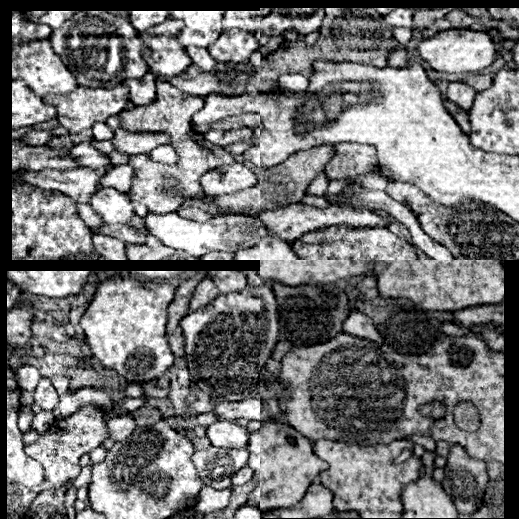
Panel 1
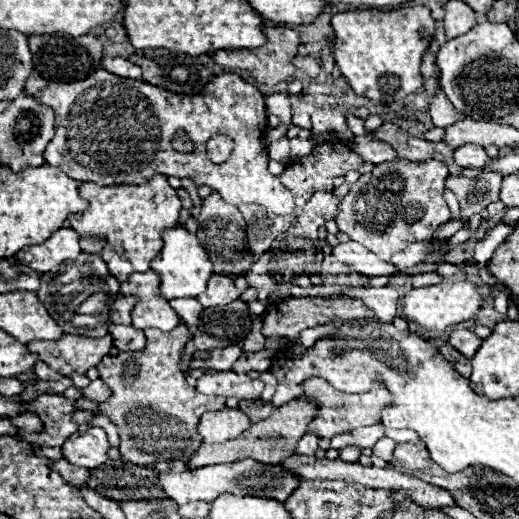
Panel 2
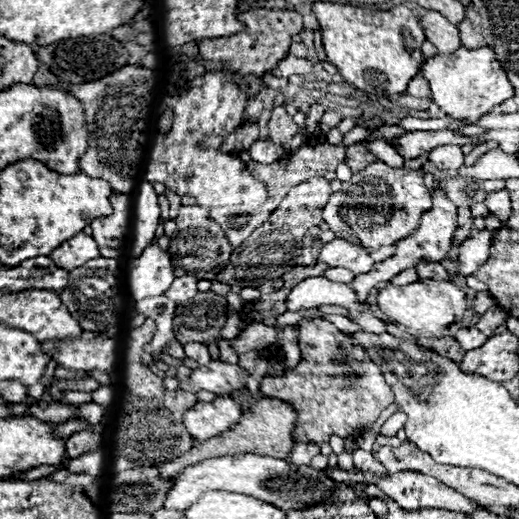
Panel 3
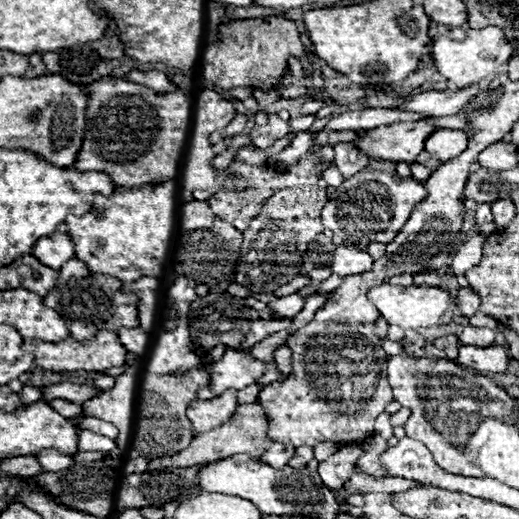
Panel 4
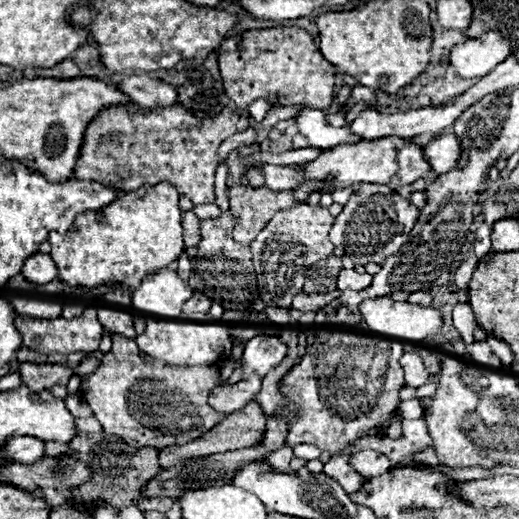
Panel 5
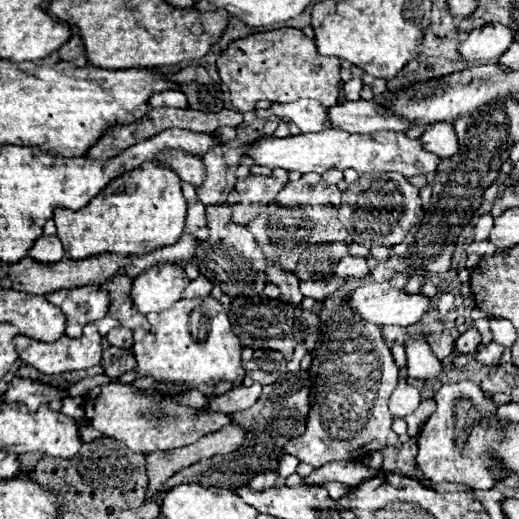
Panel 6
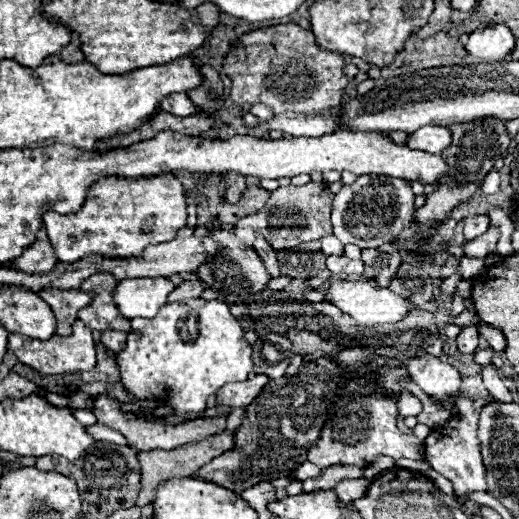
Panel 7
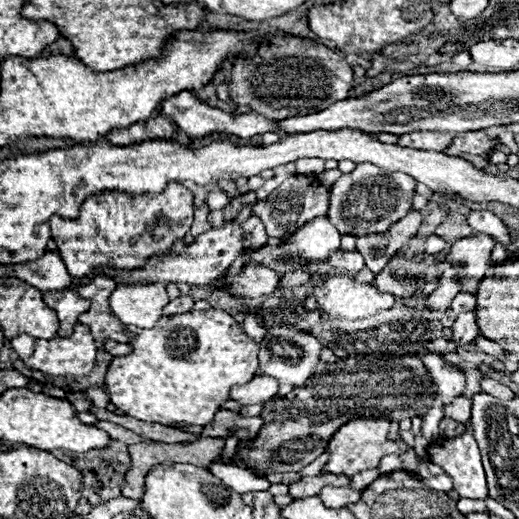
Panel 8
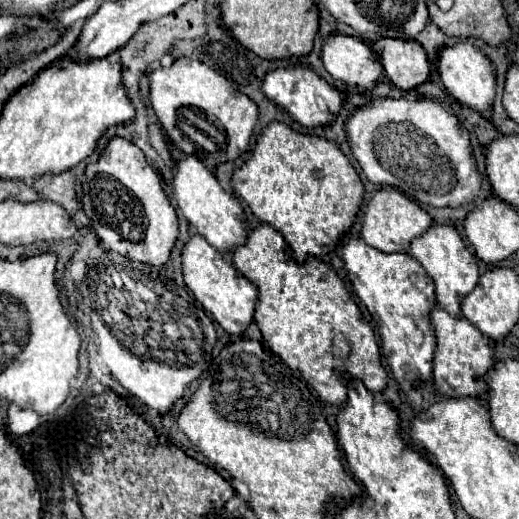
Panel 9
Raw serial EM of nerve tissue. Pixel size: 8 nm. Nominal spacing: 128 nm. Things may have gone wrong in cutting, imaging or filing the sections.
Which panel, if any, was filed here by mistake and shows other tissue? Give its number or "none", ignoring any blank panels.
9

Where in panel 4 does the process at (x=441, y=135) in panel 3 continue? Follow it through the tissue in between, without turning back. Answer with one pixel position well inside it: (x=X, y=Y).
(x=403, y=142)

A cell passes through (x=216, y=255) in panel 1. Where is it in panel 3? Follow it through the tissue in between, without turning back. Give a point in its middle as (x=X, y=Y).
(x=163, y=515)

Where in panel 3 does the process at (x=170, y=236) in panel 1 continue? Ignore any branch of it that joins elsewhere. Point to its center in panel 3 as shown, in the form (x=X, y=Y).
(x=288, y=487)

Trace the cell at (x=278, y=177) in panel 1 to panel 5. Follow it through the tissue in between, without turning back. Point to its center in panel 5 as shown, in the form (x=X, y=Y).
(x=241, y=430)

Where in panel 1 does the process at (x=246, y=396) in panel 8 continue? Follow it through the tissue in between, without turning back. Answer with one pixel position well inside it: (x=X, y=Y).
(x=225, y=181)

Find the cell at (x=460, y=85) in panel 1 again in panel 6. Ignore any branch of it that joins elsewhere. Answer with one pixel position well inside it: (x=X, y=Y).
(x=491, y=355)

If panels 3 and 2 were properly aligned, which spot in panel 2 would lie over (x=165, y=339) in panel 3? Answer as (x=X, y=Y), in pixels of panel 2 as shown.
(x=195, y=346)

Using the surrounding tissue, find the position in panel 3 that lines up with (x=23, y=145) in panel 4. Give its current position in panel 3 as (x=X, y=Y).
(x=41, y=149)

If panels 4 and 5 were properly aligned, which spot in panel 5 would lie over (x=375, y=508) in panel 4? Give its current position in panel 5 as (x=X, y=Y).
(x=383, y=499)

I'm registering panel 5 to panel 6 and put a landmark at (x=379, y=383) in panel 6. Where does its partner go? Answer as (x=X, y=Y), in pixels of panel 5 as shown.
(x=386, y=367)

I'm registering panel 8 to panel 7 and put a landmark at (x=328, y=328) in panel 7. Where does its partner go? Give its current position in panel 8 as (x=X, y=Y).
(x=329, y=330)

